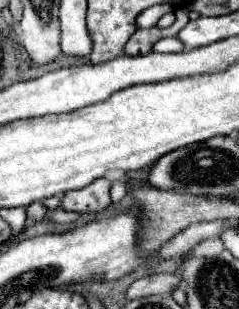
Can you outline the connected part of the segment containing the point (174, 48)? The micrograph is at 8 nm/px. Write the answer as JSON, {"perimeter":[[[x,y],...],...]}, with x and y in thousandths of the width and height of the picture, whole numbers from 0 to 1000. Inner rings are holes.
{"perimeter":[[[690,123],[690,129],[665,129],[649,149],[640,149],[649,168],[757,168],[774,162],[757,149],[757,136],[741,136],[741,123]]]}

